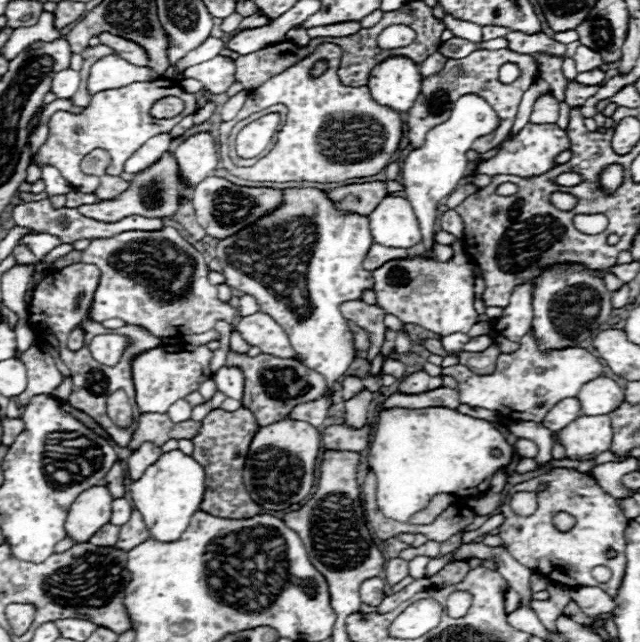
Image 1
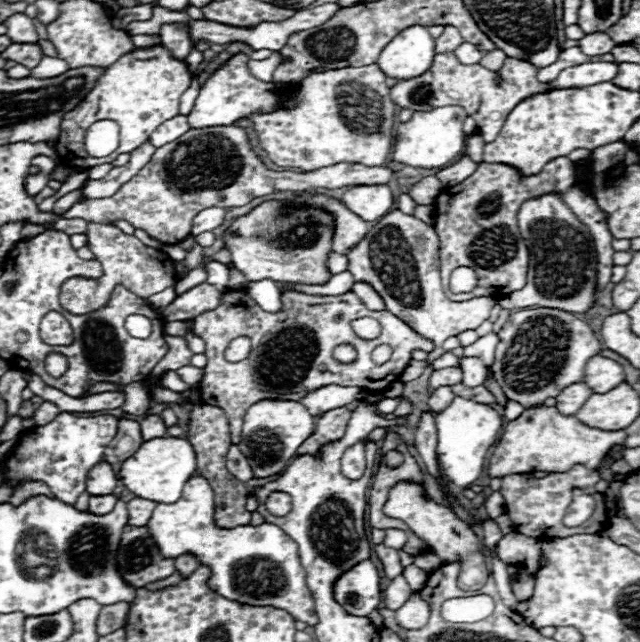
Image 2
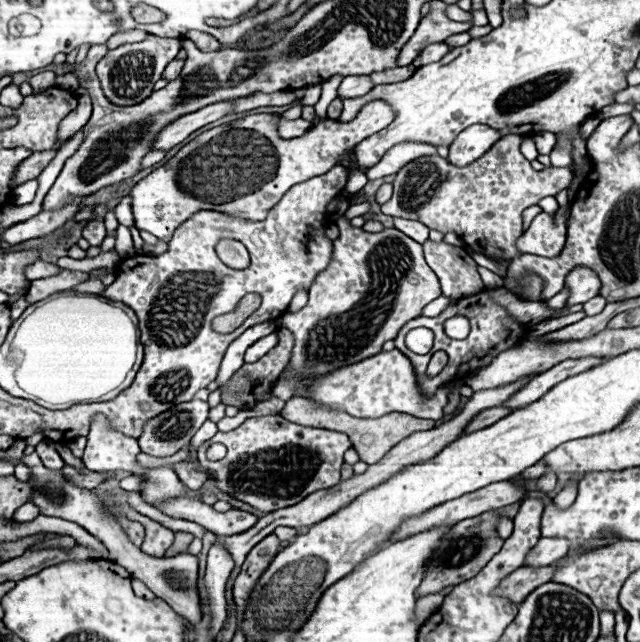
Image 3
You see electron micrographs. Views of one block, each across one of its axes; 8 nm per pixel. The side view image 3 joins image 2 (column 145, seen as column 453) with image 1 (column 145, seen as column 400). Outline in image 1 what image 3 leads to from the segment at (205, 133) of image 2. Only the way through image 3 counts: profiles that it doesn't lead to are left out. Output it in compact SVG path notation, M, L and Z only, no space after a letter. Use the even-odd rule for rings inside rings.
M164 152L158 162L154 162L150 168L134 174L130 180L128 190L118 194L112 200L102 200L96 204L84 204L78 208L84 216L90 216L100 222L116 222L126 216L144 216L144 218L168 218L174 216L180 208L180 196L186 196L186 184L180 184L180 170L178 162L172 152ZM184 192L184 194L182 194Z

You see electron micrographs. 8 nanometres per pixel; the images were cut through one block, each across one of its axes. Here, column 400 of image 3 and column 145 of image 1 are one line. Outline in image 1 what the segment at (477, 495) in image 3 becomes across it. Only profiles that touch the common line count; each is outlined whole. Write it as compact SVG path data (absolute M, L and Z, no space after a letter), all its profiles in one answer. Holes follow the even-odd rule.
M134 510L130 520L120 526L120 534L118 534L116 546L122 548L122 550L132 550L134 546L142 544L148 538L150 538L150 532L148 532L148 528L144 524L144 518L140 516L138 510Z

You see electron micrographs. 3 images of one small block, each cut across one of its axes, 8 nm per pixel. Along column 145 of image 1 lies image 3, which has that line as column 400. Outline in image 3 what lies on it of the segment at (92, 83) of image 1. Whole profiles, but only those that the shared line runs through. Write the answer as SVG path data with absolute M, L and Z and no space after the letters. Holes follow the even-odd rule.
M408 64L408 66L396 66L396 68L386 68L386 70L380 70L380 72L370 72L370 80L374 84L392 84L392 82L402 82L406 80L408 76L414 74L414 66Z

